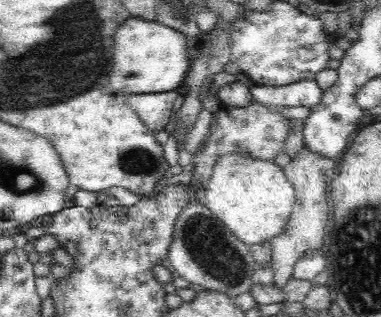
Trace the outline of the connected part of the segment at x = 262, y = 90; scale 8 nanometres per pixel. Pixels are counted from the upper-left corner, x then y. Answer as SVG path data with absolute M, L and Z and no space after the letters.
M302 80L280 87L254 85L250 87L250 93L254 102L267 106L300 107L305 105L312 109L321 102L323 89L317 86L315 80Z

